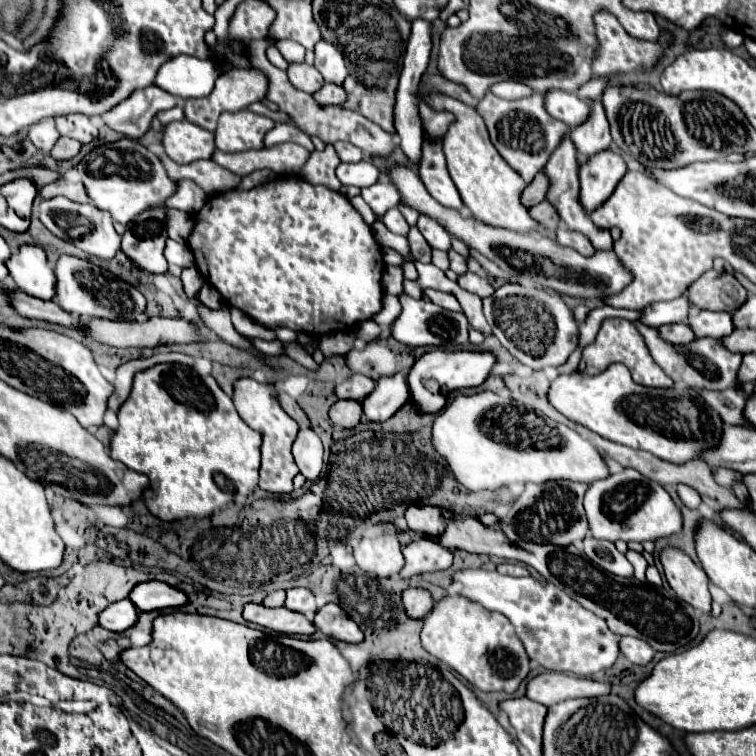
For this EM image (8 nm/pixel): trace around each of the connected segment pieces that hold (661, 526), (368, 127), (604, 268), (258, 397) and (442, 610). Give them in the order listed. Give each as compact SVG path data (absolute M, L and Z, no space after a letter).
M620 469L608 479L590 483L584 509L590 519L590 535L608 541L656 541L682 531L682 511L672 501L670 493L656 481L646 479L634 469Z
M262 39L262 41L252 41L250 43L250 59L252 59L252 65L258 67L260 71L266 73L266 77L270 79L270 87L268 87L268 99L274 101L280 111L286 111L294 123L306 131L308 135L316 135L320 137L324 143L336 143L336 141L348 141L356 147L360 147L362 151L366 151L370 157L388 157L394 149L396 149L396 139L392 133L386 133L384 129L380 129L378 125L370 123L366 117L362 117L358 111L350 111L350 109L344 109L340 105L330 105L330 107L322 107L318 103L312 101L312 95L296 89L286 71L274 67L268 59L266 59L266 47L272 45L274 41L272 39Z
M390 167L388 179L396 185L404 203L418 209L420 213L434 217L440 225L446 227L448 233L462 239L472 249L480 251L484 257L494 261L502 271L528 277L534 285L556 291L560 295L568 295L568 297L576 297L576 299L590 299L596 305L602 305L604 297L618 295L634 279L634 275L630 275L630 271L624 267L624 263L614 253L614 249L596 251L594 255L584 257L578 251L574 251L570 247L562 247L554 239L548 239L544 235L526 235L526 233L514 233L508 229L490 227L466 213L442 207L438 201L432 199L432 195L426 191L424 183L408 167Z
M240 379L234 385L234 405L238 415L262 435L262 465L260 465L260 489L270 493L290 493L292 479L298 473L294 463L292 443L296 437L296 421L278 405L274 399L274 389L270 385L260 385L254 379Z
M458 595L438 601L424 619L422 647L480 691L514 693L530 671L528 655L522 641L516 637L512 623L504 615L490 613L480 603Z

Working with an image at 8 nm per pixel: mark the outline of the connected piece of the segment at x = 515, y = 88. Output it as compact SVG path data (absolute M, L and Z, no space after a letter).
M504 81L504 83L494 83L490 87L490 91L496 95L496 97L504 97L504 99L524 99L526 95L532 95L534 91L522 83L516 83L516 81Z

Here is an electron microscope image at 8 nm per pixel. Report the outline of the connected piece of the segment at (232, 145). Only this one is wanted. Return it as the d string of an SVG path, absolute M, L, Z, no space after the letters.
M248 109L236 113L222 113L218 119L216 149L226 153L262 149L264 135L274 127L274 121L266 115L252 113Z

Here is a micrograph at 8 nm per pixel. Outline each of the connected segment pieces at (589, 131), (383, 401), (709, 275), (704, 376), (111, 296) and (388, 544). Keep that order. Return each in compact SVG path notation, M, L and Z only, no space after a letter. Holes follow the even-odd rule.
M598 99L592 101L590 123L584 123L582 127L574 127L570 131L570 139L578 151L578 165L584 165L592 155L600 151L608 151L612 147L610 127L608 127L602 103Z
M402 373L382 377L376 389L362 401L362 413L368 421L390 419L408 401L408 385Z
M706 271L688 287L688 301L698 309L736 311L746 301L746 289L732 273Z
M636 323L638 331L644 335L646 345L654 357L654 361L666 371L668 377L672 377L674 381L682 381L690 387L696 389L704 389L704 391L722 391L732 387L732 383L736 381L736 373L738 367L742 363L742 355L738 353L730 353L726 351L716 339L694 339L688 345L682 347L674 347L662 339L658 339L658 329L650 329L650 327L642 327L642 323ZM708 359L708 363L704 361Z
M60 255L54 267L56 273L56 303L74 317L102 317L102 319L118 319L118 321L140 321L144 319L146 299L144 295L122 281L120 277L112 275L110 271L94 265L94 281L92 281L92 263L72 257L72 255Z
M396 535L364 537L354 549L356 565L376 577L392 577L404 567L404 555Z

